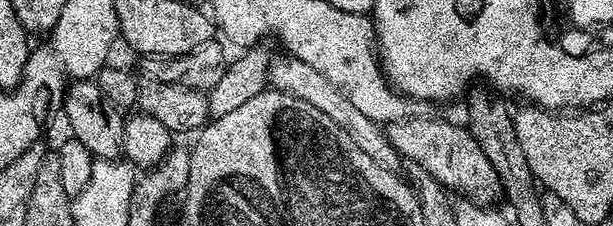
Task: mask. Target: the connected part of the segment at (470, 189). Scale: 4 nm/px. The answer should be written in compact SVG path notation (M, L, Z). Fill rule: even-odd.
M411 114L400 121L392 121L385 124L384 130L388 141L396 148L398 154L405 160L411 161L415 166L423 167L434 179L438 180L443 187L459 196L473 199L476 203L487 205L497 204L497 199L503 198L500 177L496 175L496 169L492 167L492 161L484 155L484 149L472 137L472 133L465 126L458 123L449 123L446 119L429 119L426 115Z

